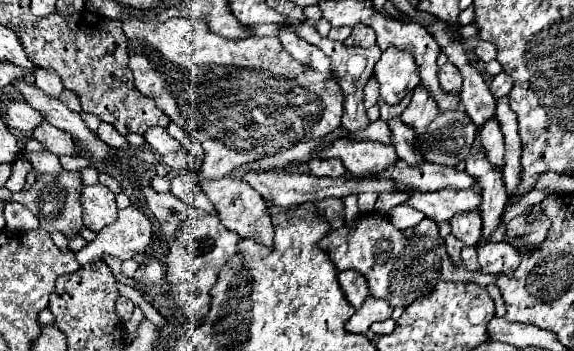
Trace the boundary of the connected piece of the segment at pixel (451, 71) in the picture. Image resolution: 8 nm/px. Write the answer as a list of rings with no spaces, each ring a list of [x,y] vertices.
[[[445,63],[445,67],[439,69],[439,83],[441,83],[441,89],[447,93],[461,93],[463,77],[455,65]]]

